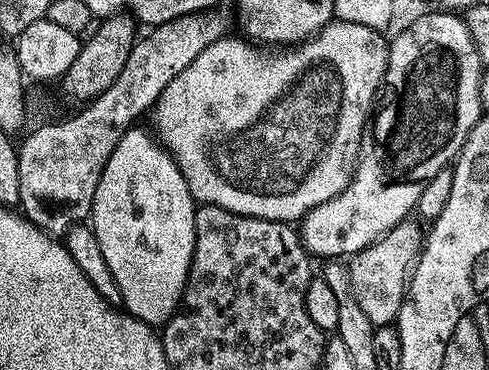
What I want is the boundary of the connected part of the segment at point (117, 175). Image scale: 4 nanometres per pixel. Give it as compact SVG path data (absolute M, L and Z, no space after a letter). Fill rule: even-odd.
M130 128L120 143L116 143L100 175L100 183L96 183L88 224L96 235L96 243L100 243L100 252L108 263L108 271L112 271L112 279L116 279L116 287L120 287L121 304L125 312L144 325L162 327L178 312L186 280L190 278L196 202L170 154L156 144L151 136L149 138L137 129Z

